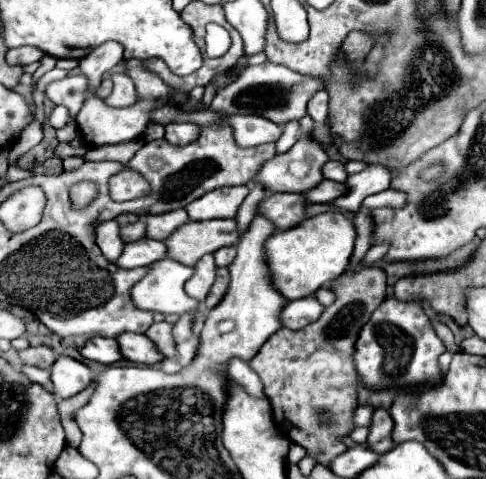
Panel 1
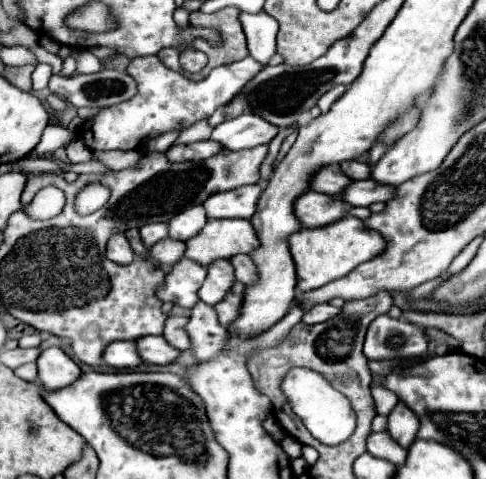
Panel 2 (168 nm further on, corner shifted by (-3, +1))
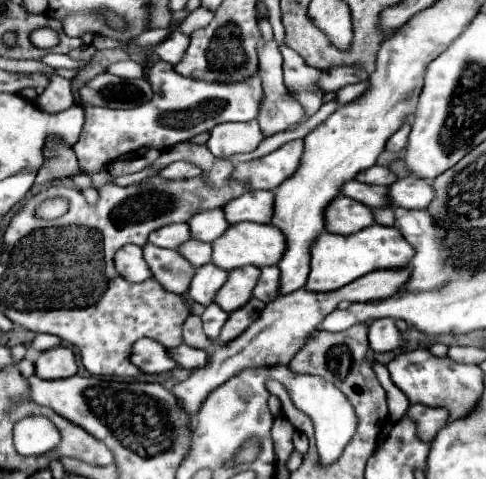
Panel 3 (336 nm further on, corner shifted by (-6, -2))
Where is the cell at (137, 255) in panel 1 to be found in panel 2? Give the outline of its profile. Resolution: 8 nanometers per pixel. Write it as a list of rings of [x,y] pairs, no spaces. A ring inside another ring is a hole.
[[[167,238],[167,240],[161,240],[159,244],[155,244],[151,248],[151,256],[155,256],[155,260],[163,262],[163,264],[175,264],[183,258],[185,254],[185,242],[181,240],[173,240],[173,238]]]

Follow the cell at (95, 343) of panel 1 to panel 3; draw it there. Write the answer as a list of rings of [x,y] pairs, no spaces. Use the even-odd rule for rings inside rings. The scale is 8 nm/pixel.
[[[140,339],[130,351],[130,361],[144,373],[164,373],[176,367],[164,345],[154,339]]]

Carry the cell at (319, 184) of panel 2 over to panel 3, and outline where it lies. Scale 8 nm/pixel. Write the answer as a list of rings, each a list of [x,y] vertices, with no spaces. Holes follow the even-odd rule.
[[[356,179],[342,185],[342,193],[354,201],[360,201],[368,207],[386,207],[386,187],[380,185],[366,185]]]

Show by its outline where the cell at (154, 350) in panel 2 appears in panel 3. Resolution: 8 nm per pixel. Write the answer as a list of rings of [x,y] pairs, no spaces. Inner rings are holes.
[[[182,343],[182,345],[174,347],[174,349],[170,349],[170,357],[178,363],[178,367],[196,369],[196,367],[202,367],[206,363],[208,353],[200,351],[200,349],[194,349],[194,347],[188,347],[188,345]]]

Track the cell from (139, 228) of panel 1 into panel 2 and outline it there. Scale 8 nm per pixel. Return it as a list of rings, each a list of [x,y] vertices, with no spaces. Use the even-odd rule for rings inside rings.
[[[147,224],[147,226],[143,226],[139,232],[141,232],[141,236],[143,236],[143,242],[147,244],[147,248],[151,248],[153,244],[157,244],[159,240],[165,240],[165,238],[169,238],[167,224]]]

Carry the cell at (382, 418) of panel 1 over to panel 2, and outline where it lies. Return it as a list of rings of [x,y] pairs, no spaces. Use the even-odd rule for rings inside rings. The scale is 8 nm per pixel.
[[[399,402],[389,414],[389,434],[403,448],[409,448],[415,442],[417,430],[419,430],[419,418],[403,402]]]

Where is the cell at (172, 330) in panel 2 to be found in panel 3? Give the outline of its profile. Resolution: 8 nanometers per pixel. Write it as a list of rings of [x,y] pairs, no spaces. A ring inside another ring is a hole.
[[[190,315],[186,319],[186,323],[182,325],[182,337],[184,337],[184,343],[194,347],[194,349],[204,349],[206,351],[212,345],[212,341],[202,331],[202,319],[196,317],[196,315]]]

